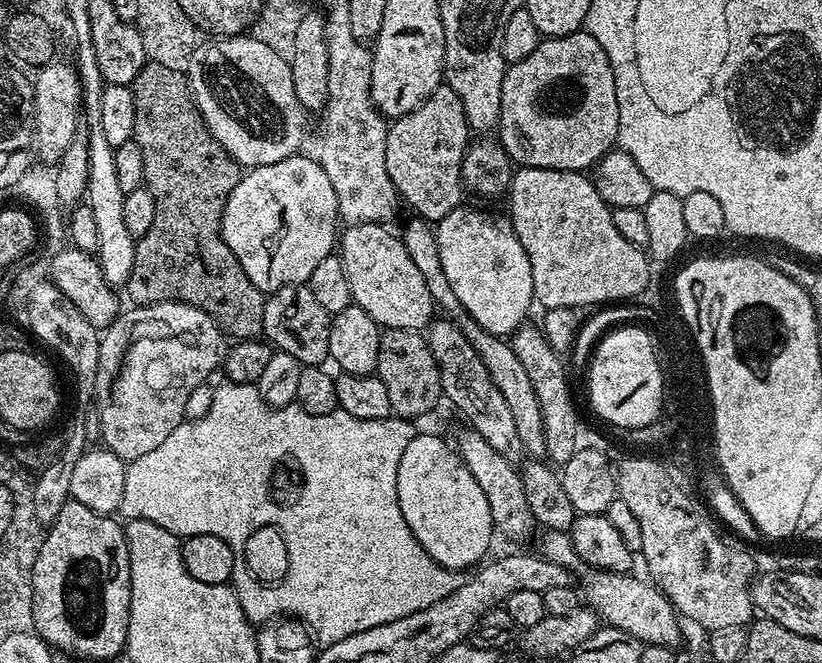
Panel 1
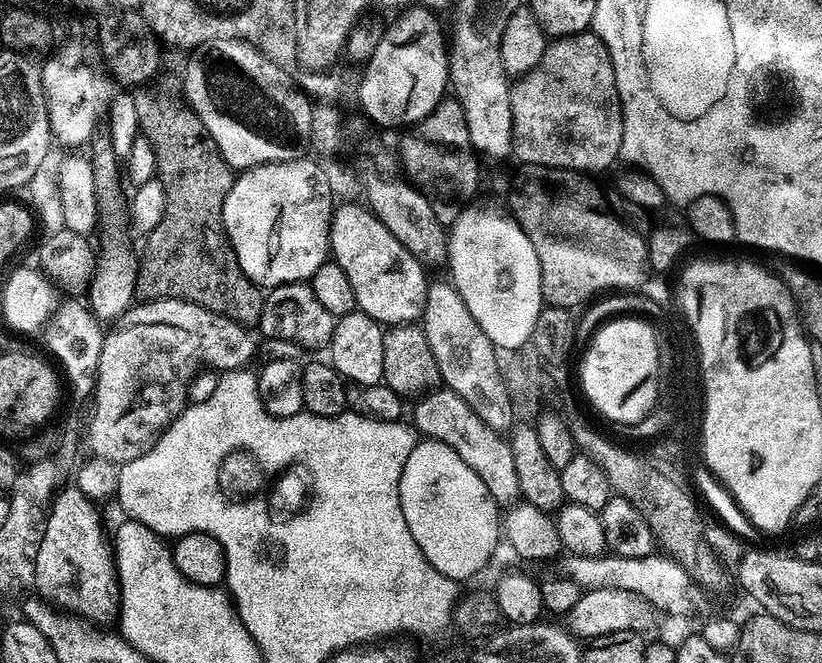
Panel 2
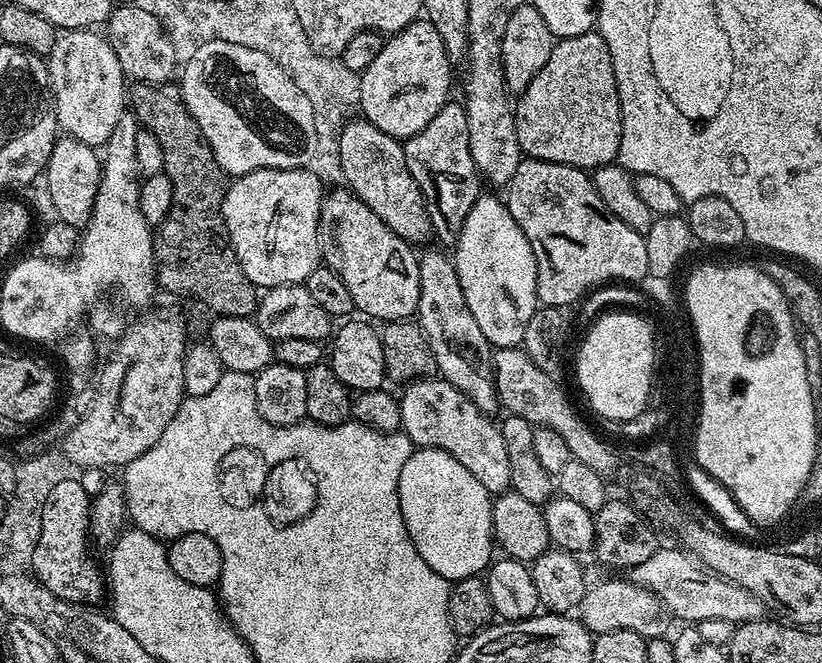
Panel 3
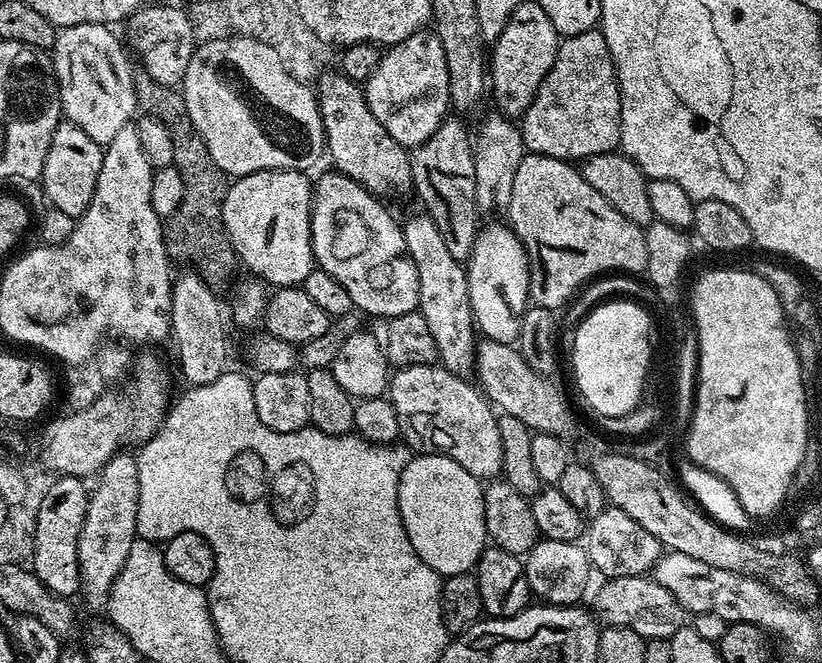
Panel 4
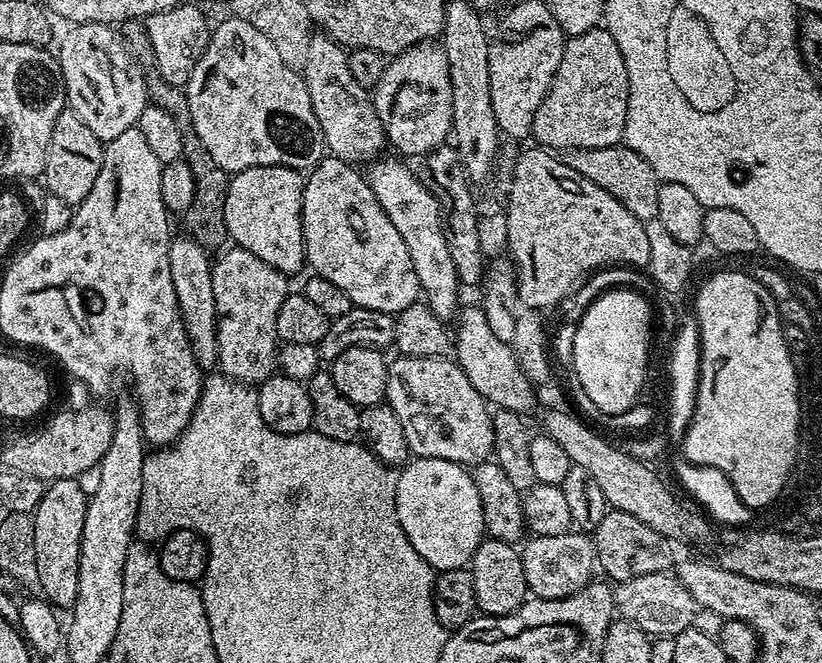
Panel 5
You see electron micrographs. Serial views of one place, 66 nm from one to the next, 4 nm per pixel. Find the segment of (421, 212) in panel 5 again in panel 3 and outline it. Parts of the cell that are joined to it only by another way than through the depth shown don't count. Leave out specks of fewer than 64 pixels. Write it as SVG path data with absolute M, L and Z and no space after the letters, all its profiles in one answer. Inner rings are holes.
M440 252L419 253L420 297L414 316L424 331L426 342L436 360L437 373L464 394L488 415L499 411L495 376L492 373L492 353L486 335L466 304L453 261Z

